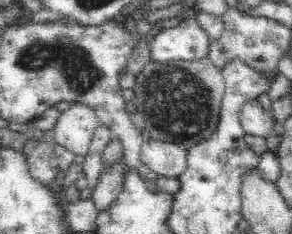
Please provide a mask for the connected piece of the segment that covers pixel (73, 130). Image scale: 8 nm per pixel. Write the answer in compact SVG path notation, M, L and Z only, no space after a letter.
M71 103L70 108L62 112L54 126L56 144L75 156L86 157L94 131L100 126L100 120L92 108L80 103Z

